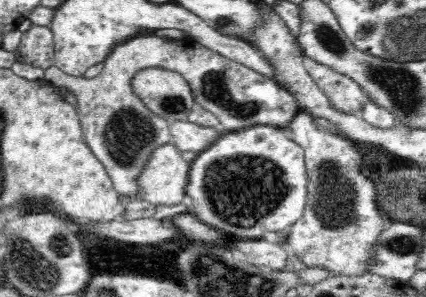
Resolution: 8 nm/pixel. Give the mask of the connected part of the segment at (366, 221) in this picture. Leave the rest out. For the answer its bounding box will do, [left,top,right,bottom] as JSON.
[288,108,392,276]

